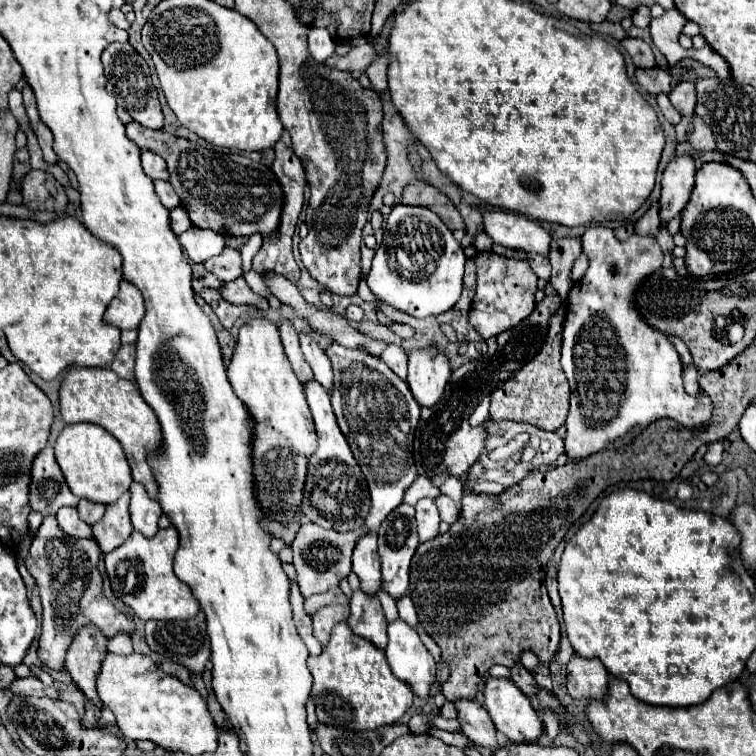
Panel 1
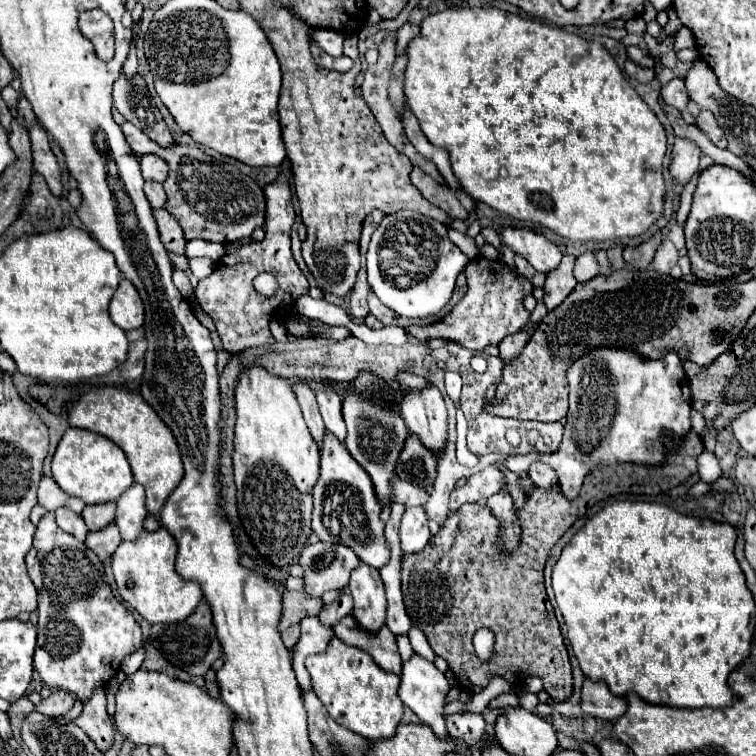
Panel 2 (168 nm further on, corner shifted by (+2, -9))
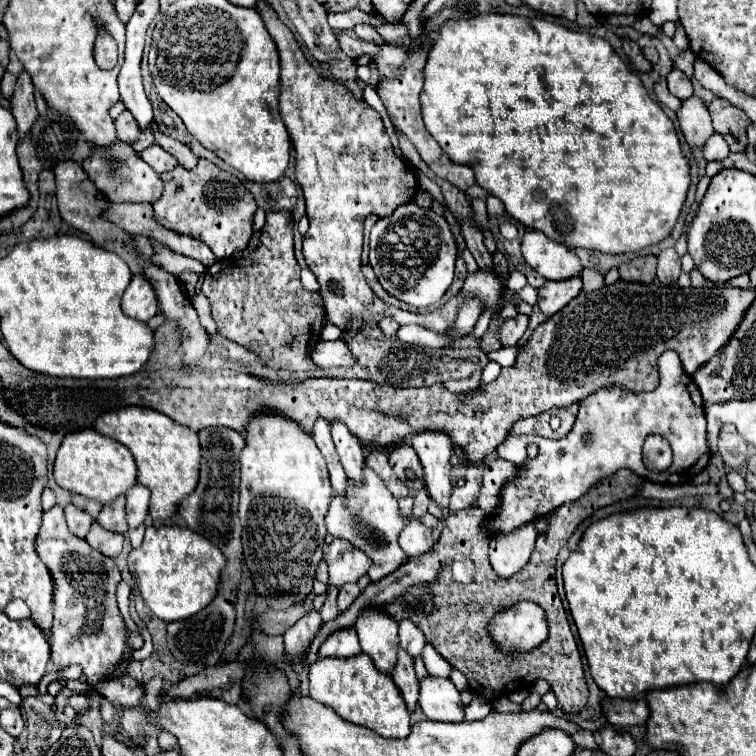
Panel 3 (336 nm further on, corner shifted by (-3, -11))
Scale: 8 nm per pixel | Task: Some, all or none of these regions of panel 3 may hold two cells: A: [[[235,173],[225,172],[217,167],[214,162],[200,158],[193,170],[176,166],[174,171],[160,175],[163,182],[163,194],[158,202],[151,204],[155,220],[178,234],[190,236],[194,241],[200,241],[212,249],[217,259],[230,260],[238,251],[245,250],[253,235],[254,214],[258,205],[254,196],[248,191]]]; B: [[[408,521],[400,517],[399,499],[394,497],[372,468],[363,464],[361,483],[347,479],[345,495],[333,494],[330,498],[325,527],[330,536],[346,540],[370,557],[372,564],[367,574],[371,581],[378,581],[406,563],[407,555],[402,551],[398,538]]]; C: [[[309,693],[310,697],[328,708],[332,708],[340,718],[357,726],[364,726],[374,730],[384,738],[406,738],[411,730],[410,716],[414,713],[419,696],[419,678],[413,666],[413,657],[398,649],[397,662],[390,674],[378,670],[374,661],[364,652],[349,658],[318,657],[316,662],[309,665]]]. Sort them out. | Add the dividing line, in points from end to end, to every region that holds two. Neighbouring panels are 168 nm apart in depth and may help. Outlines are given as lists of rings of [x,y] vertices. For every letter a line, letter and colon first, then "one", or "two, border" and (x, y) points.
A: one
B: one
C: two, border (390, 673), (391, 679), (405, 701), (406, 707), (411, 712)

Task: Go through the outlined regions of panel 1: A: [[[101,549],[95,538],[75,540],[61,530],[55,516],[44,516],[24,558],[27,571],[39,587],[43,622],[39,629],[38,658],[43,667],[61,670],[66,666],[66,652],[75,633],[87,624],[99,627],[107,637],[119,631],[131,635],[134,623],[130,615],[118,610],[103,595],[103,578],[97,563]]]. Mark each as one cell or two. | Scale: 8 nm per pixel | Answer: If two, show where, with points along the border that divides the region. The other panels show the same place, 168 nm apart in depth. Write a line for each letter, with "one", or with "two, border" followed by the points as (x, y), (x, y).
A: one

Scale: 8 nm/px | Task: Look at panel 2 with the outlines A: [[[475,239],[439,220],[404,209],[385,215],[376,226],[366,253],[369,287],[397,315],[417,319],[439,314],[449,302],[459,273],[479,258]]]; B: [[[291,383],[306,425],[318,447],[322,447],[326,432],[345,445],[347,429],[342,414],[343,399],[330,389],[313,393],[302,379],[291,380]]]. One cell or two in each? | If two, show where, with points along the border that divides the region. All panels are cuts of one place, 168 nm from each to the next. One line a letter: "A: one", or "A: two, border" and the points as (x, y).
A: two, border (448, 227), (446, 235), (470, 262)
B: two, border (316, 393), (317, 407), (326, 431)

